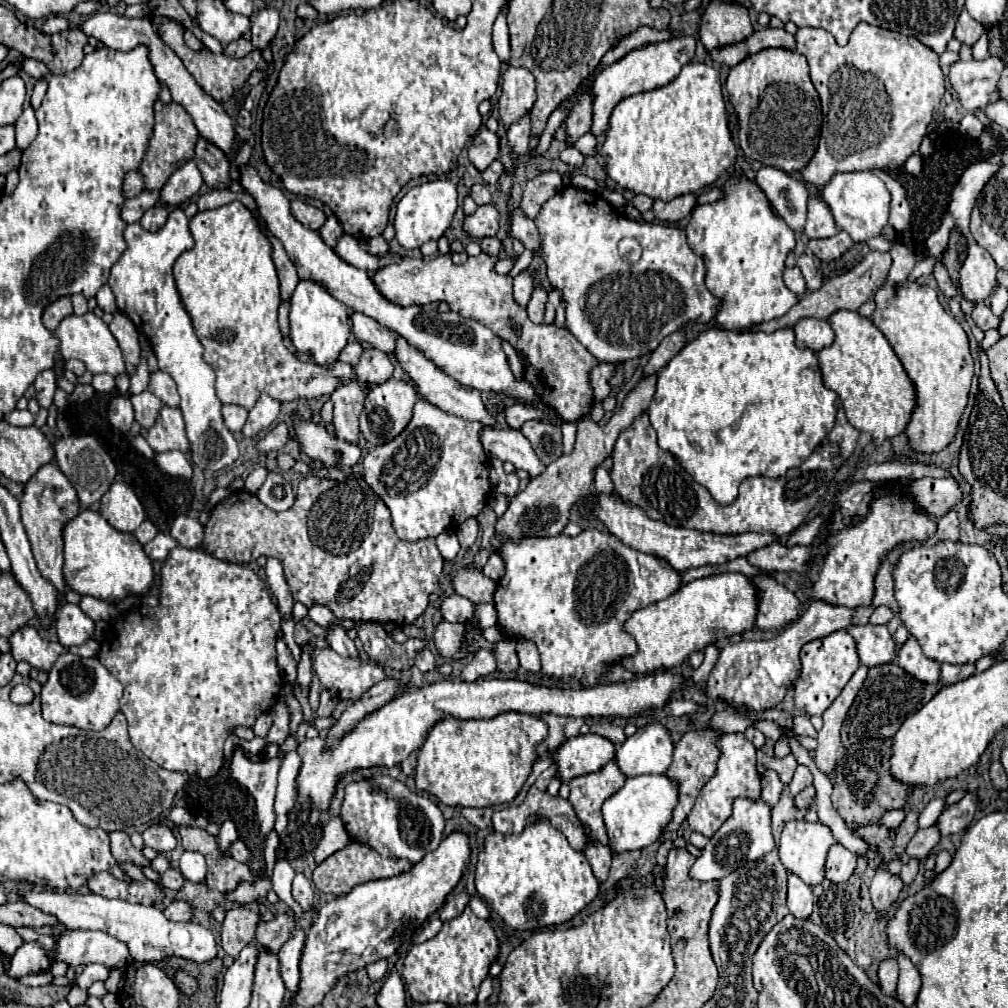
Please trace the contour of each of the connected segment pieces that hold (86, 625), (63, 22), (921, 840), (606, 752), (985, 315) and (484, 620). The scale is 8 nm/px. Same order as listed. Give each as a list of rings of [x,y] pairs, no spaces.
[[[64,604],[58,610],[56,616],[56,630],[58,630],[58,642],[62,646],[78,646],[86,640],[90,640],[94,632],[94,622],[80,610],[78,604]]]
[[[55,15],[49,16],[39,30],[46,34],[55,34],[68,28],[69,23],[67,22],[67,20],[61,16]]]
[[[938,824],[926,828],[926,830],[918,830],[914,834],[914,838],[910,840],[908,848],[906,848],[906,854],[910,858],[916,858],[916,860],[926,860],[926,856],[932,852],[932,848],[940,842],[940,830],[938,830]]]
[[[580,734],[566,740],[554,752],[550,752],[556,766],[556,778],[568,782],[572,778],[600,770],[614,758],[614,744],[598,734]]]
[[[976,304],[976,306],[974,306],[972,320],[974,320],[974,322],[976,322],[976,326],[978,326],[978,328],[982,328],[984,332],[1000,326],[1000,316],[996,316],[996,314],[992,312],[992,308],[990,308],[990,306],[986,306],[986,304]]]
[[[478,604],[478,606],[474,606],[474,614],[472,614],[470,622],[480,626],[482,630],[494,626],[496,624],[496,608],[492,604]]]

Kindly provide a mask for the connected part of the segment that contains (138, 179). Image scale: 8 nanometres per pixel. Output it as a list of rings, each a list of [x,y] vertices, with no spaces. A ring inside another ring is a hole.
[[[132,170],[124,176],[124,186],[122,186],[122,192],[126,198],[134,198],[138,196],[140,192],[144,190],[144,180],[142,180],[142,172],[138,170]]]

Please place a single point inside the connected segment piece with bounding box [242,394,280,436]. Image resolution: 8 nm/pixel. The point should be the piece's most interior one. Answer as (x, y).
(264, 413)

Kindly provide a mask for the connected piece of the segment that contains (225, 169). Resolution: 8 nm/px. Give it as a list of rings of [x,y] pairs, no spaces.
[[[198,138],[194,162],[198,164],[198,168],[202,172],[202,178],[208,186],[212,186],[214,190],[230,188],[230,184],[232,184],[230,162],[224,156],[224,152],[218,150],[214,144],[206,142],[204,138]]]

